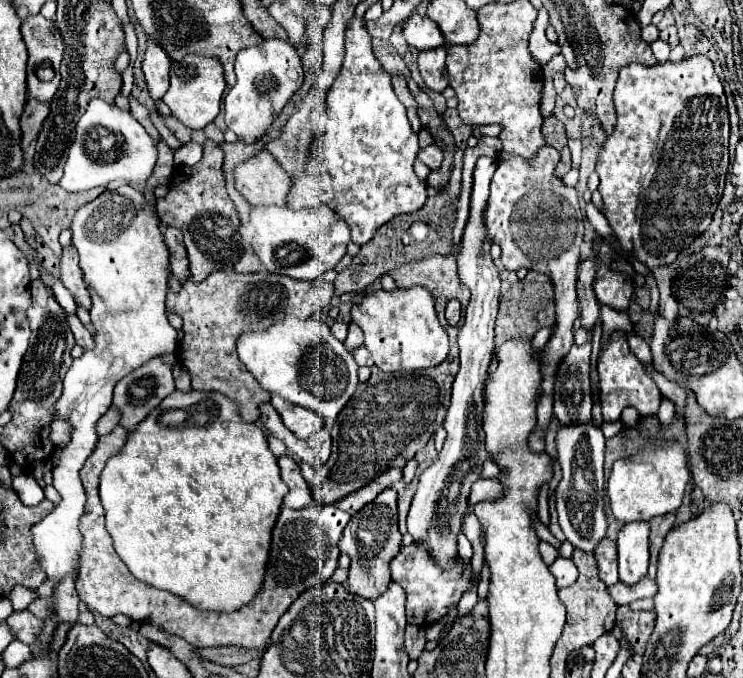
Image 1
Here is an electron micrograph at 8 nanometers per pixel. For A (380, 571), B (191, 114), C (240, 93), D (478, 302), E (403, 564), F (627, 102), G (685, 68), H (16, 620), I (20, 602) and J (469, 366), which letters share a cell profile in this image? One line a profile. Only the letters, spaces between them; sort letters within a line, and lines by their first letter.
A
B
C
D J
E
F G
H
I

